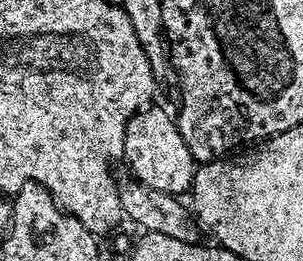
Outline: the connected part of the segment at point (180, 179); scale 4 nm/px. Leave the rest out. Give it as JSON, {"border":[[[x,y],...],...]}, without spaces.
{"border":[[[146,105],[134,113],[127,121],[123,149],[124,162],[133,170],[132,178],[136,182],[147,185],[151,189],[159,189],[159,193],[167,193],[178,197],[184,196],[193,186],[195,160],[193,154],[183,141],[172,114],[169,115],[161,107]]]}

